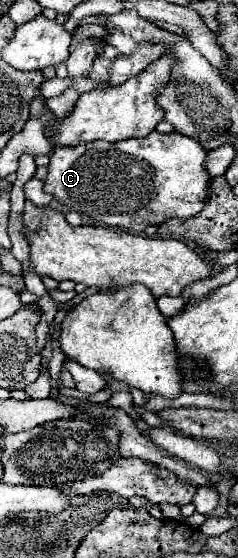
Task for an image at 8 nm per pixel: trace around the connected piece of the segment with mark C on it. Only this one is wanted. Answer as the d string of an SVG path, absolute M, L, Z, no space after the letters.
M153 130L147 138L141 140L129 138L115 144L91 142L79 144L75 148L55 148L51 152L45 192L51 192L59 202L67 204L71 210L87 214L97 222L125 228L133 234L141 234L147 226L163 224L169 218L189 218L205 206L211 182L211 176L205 168L205 160L207 150L197 140L179 132L161 134L157 130Z

